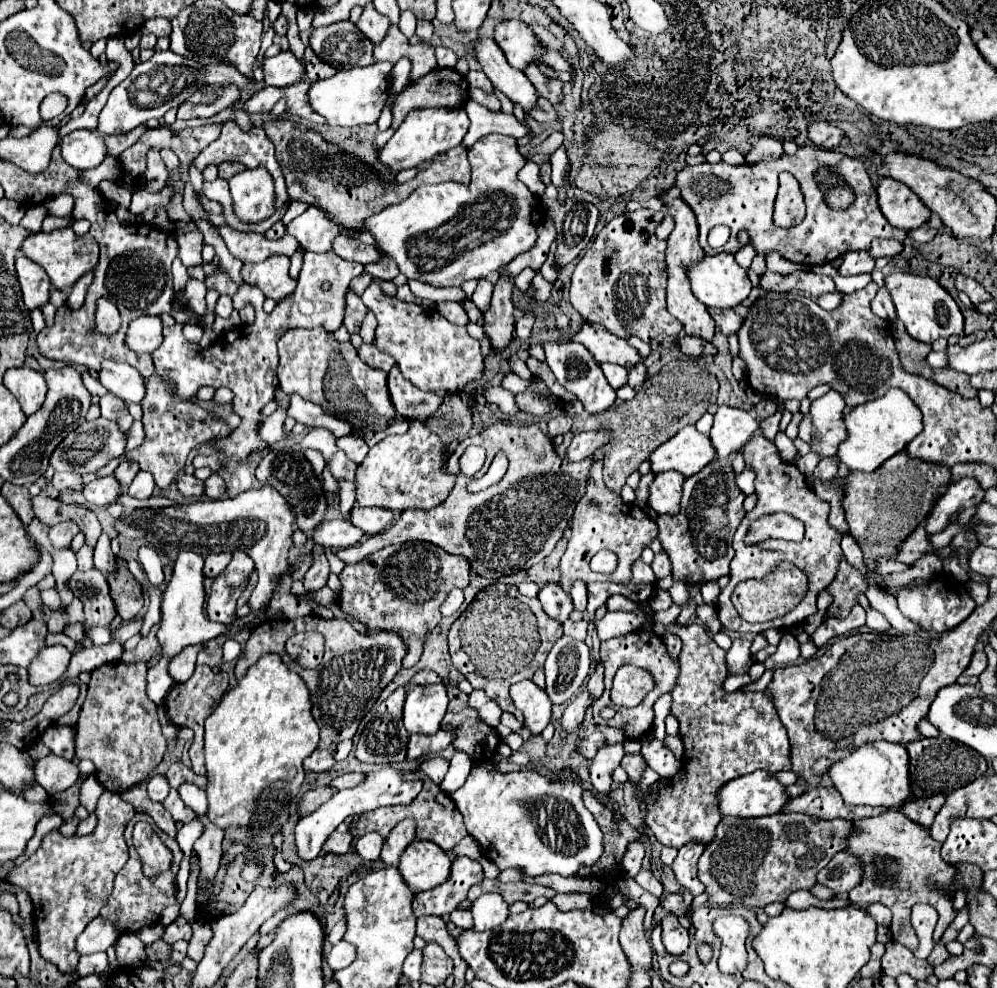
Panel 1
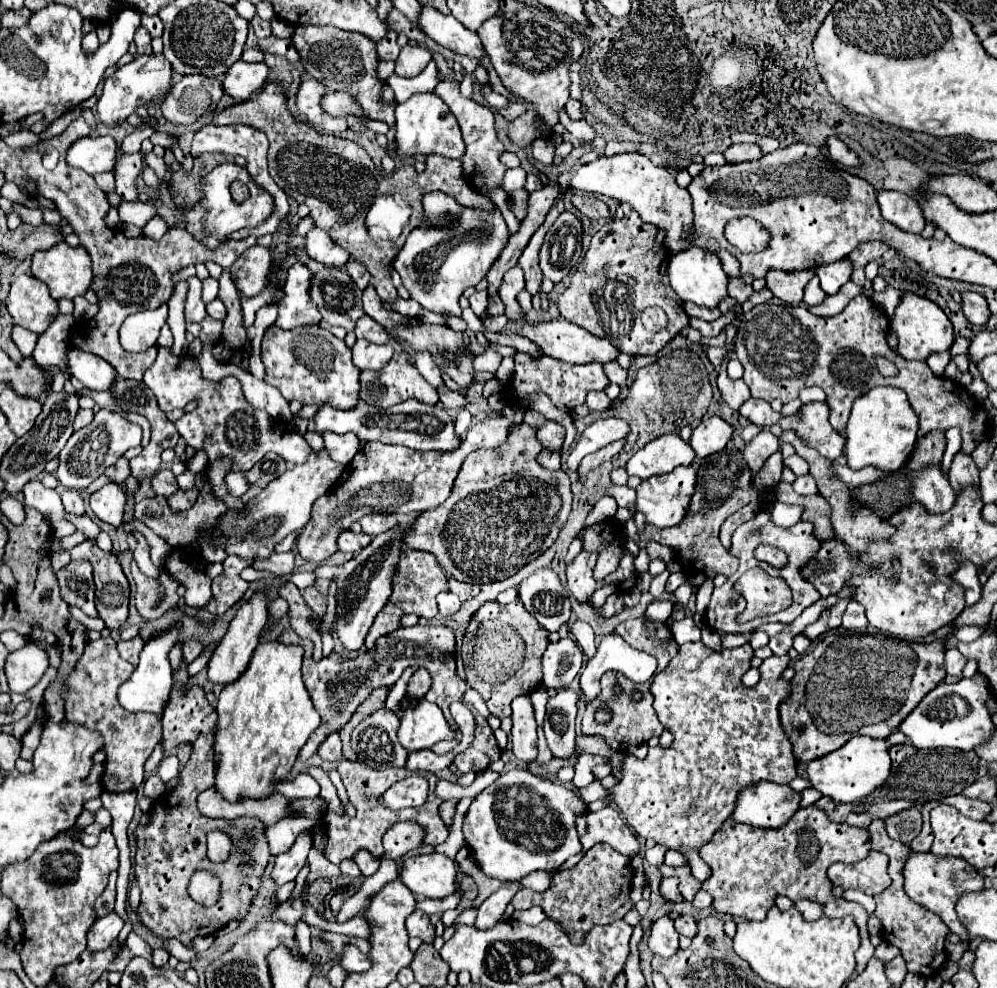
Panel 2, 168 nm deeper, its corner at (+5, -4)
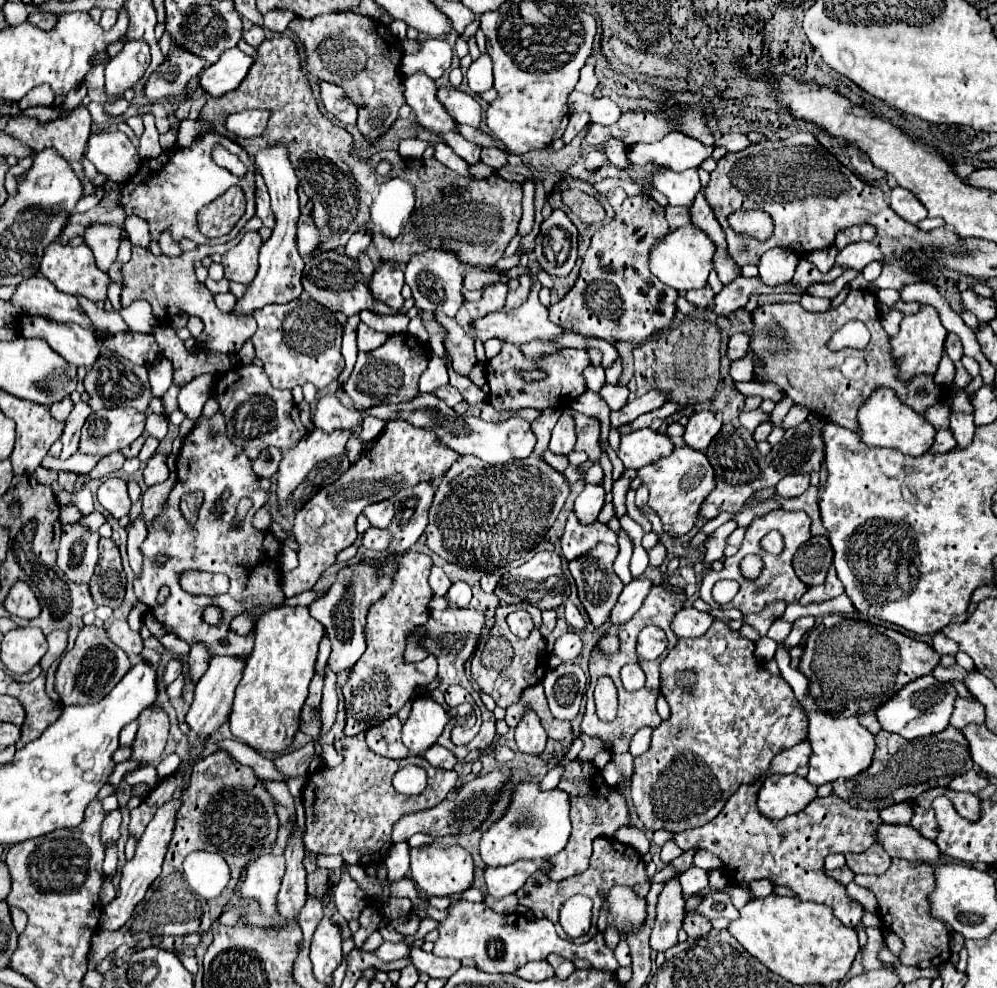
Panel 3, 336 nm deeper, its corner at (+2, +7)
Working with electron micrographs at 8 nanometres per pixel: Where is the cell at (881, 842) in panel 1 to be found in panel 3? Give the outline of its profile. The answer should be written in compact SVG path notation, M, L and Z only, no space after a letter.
M893 858L891 866L881 876L865 876L857 874L855 882L867 890L871 890L879 900L879 914L885 926L895 932L905 948L901 952L899 962L915 968L939 968L949 962L949 932L941 920L933 920L929 916L929 892L933 892L933 868L925 864L909 864L901 858Z

